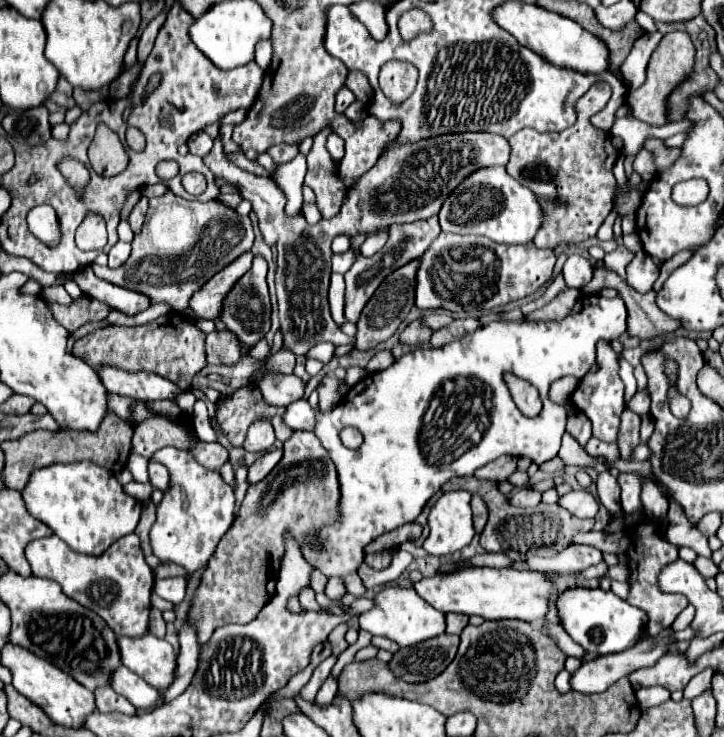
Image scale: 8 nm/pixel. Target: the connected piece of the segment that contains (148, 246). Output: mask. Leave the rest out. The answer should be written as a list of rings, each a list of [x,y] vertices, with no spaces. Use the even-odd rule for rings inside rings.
[[[168,190],[162,197],[150,198],[150,213],[142,231],[134,235],[132,253],[118,269],[92,265],[94,275],[118,287],[142,293],[150,303],[168,303],[176,311],[188,307],[190,297],[222,267],[244,251],[250,251],[254,231],[250,217],[238,215],[222,201],[186,201]]]

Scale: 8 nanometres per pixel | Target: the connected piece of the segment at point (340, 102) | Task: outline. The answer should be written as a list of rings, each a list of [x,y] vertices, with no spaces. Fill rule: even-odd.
[[[342,87],[340,91],[338,91],[338,95],[336,95],[336,113],[344,113],[346,109],[348,109],[348,105],[350,103],[354,103],[354,93],[350,91],[350,89],[346,89],[346,87]]]

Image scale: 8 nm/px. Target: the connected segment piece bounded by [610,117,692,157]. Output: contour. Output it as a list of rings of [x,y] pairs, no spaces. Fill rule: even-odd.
[[[622,117],[614,121],[614,127],[610,129],[612,137],[620,137],[624,141],[624,148],[620,154],[624,157],[636,155],[638,149],[644,145],[644,141],[648,137],[658,137],[658,139],[668,139],[676,133],[688,131],[692,123],[688,119],[682,119],[678,123],[670,123],[670,125],[662,125],[662,127],[648,127],[642,121],[634,119],[634,117]]]

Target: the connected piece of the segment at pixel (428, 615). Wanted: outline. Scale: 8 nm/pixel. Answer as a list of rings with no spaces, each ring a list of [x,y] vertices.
[[[386,587],[374,595],[374,607],[358,617],[360,629],[370,635],[382,635],[396,641],[400,647],[410,647],[420,641],[438,637],[446,629],[444,613],[430,607],[412,587]]]

